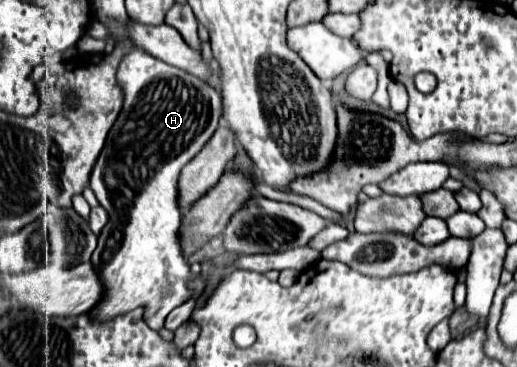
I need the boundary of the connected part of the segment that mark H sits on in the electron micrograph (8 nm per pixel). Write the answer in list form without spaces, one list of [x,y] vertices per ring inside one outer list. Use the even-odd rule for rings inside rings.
[[[141,48],[131,50],[123,58],[117,78],[125,92],[125,104],[89,178],[99,204],[109,212],[109,222],[101,230],[97,248],[91,256],[93,270],[103,284],[103,298],[89,310],[89,314],[93,314],[93,320],[97,318],[95,322],[109,322],[119,314],[145,306],[145,322],[153,330],[161,330],[167,314],[189,298],[187,282],[191,280],[191,272],[177,238],[181,224],[181,210],[177,206],[179,172],[213,136],[221,118],[221,96],[201,78],[169,66]]]

